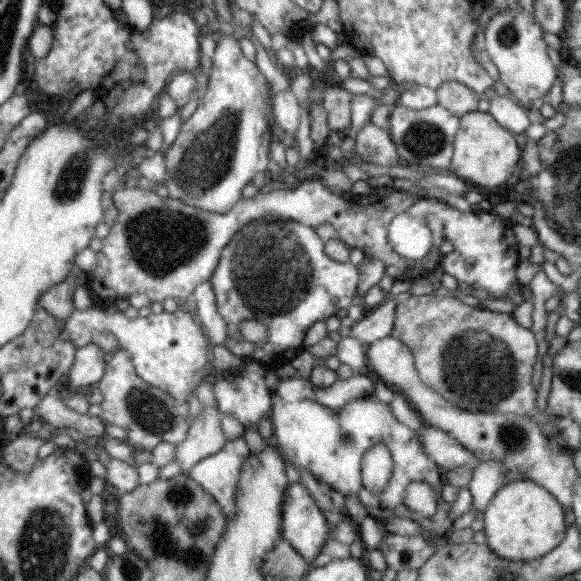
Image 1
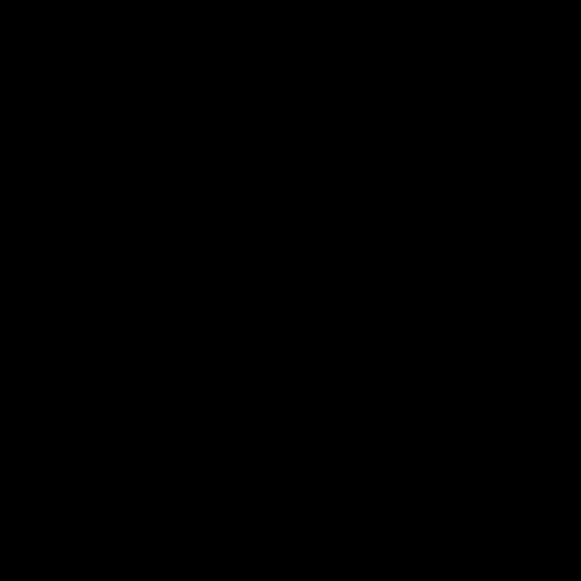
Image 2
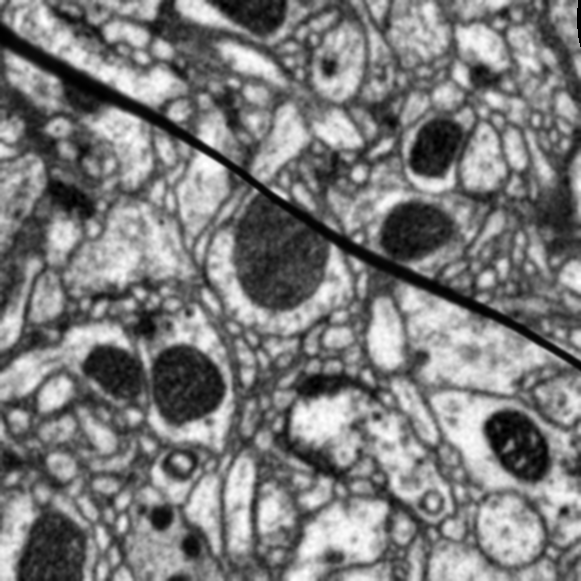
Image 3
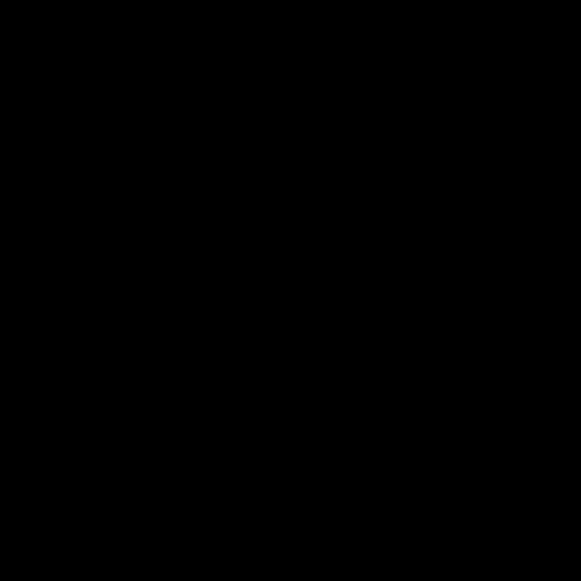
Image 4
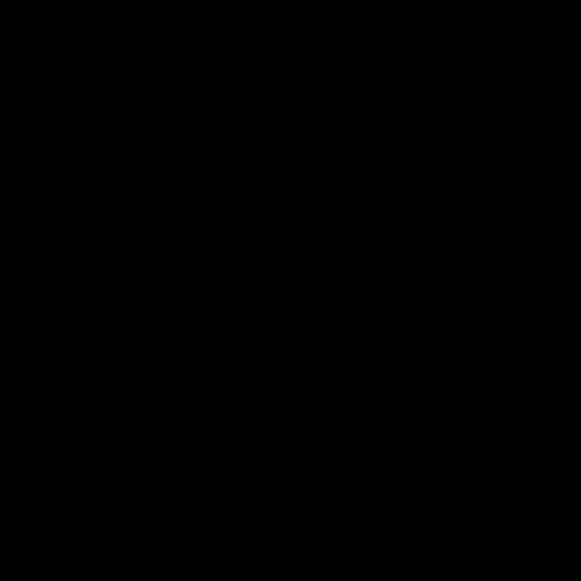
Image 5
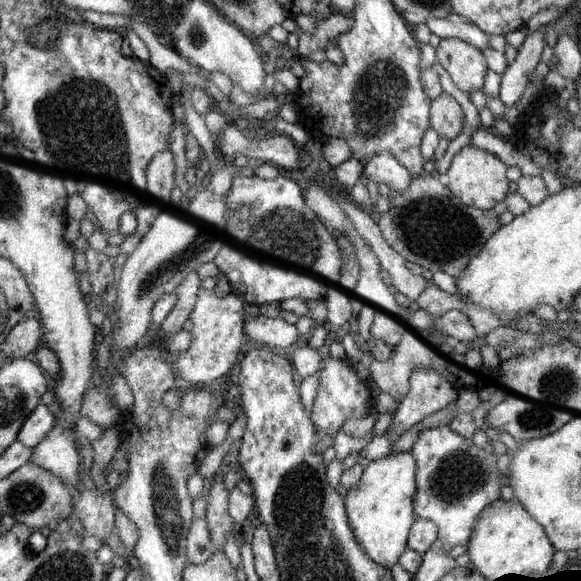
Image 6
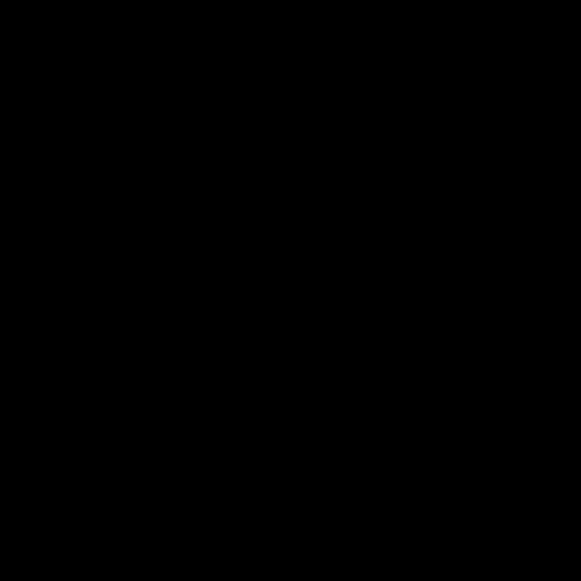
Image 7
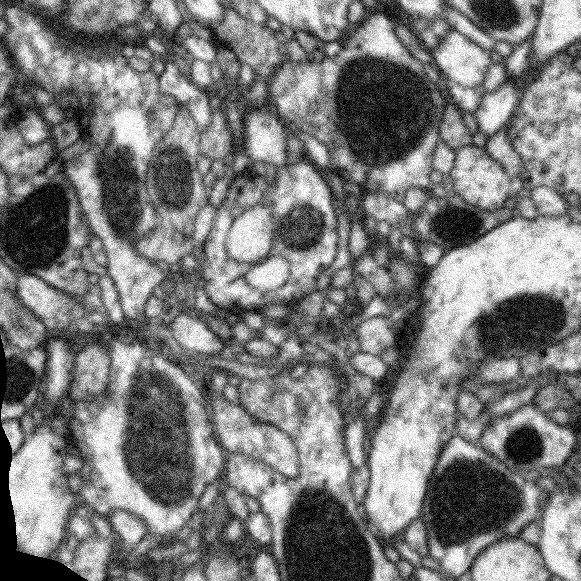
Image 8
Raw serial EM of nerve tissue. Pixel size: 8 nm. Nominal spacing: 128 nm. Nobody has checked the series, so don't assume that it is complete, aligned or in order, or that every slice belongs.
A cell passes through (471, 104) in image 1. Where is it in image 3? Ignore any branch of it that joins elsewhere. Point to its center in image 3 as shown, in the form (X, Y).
(447, 97)

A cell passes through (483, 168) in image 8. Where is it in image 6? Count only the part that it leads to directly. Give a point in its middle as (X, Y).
(481, 180)

